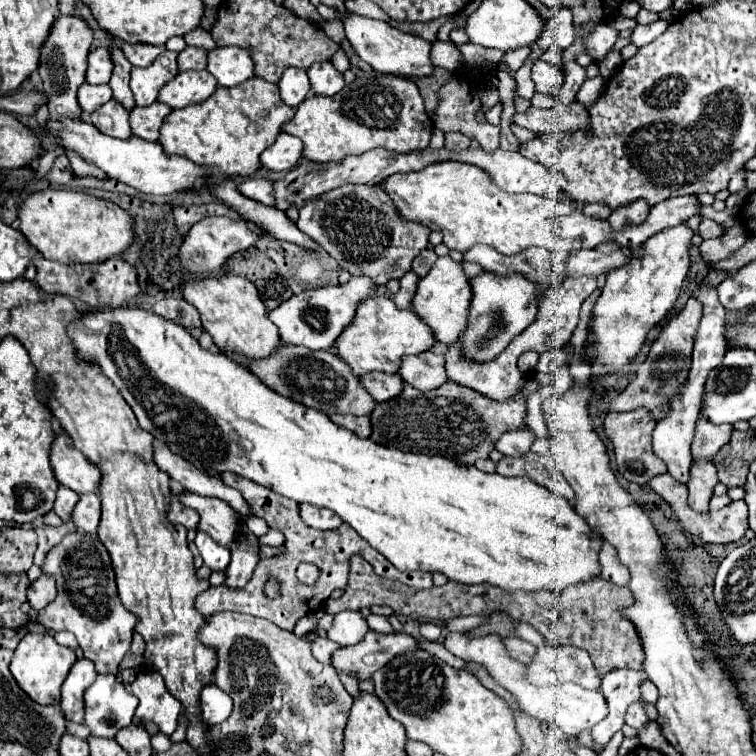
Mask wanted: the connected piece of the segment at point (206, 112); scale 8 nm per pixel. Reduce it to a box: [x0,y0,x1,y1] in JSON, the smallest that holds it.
[160,78,294,178]

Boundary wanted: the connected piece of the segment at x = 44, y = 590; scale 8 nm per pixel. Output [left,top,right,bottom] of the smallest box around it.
[28,574,56,610]

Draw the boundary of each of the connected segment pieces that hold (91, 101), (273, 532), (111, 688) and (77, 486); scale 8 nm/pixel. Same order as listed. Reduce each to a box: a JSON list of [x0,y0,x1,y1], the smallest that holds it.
[[78,84,112,120],[258,529,284,547],[84,674,138,738],[50,432,100,494]]

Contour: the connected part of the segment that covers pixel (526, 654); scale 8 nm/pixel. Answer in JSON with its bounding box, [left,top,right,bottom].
[502,636,536,664]

